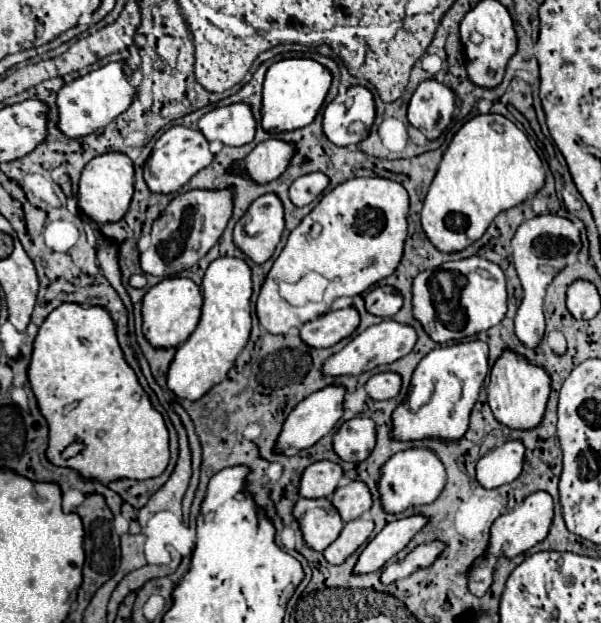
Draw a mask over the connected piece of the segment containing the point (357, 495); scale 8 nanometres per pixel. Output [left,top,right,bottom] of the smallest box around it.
[332,481,372,521]

